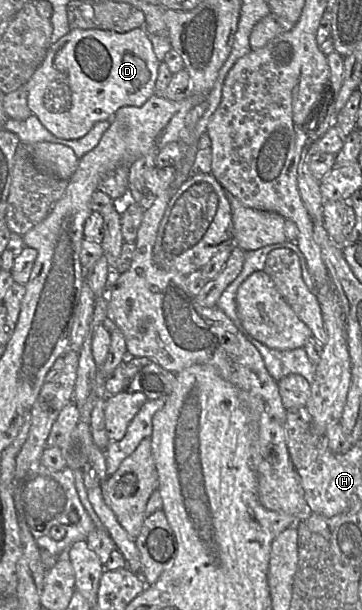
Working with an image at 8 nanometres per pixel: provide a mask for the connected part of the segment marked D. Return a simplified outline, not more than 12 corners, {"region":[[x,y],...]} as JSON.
{"region":[[143,27],[74,29],[25,84],[52,135],[79,139],[154,96]]}

